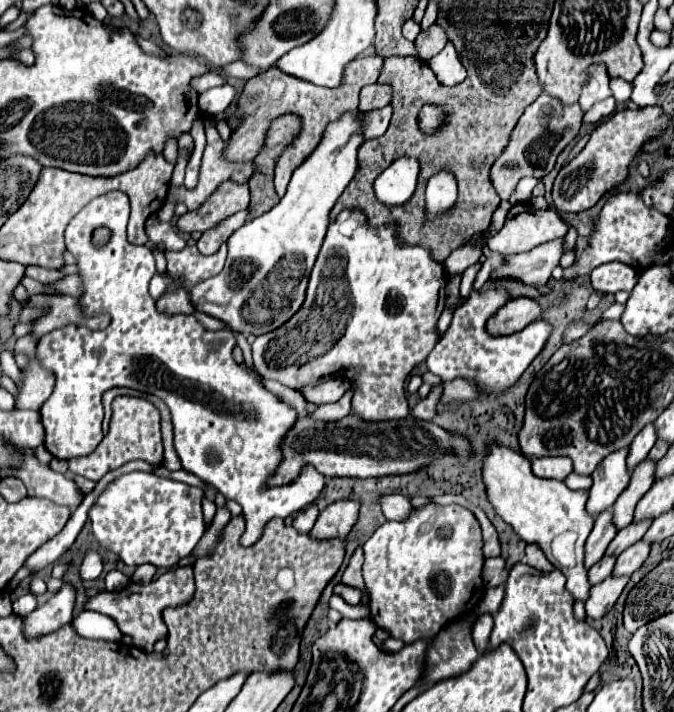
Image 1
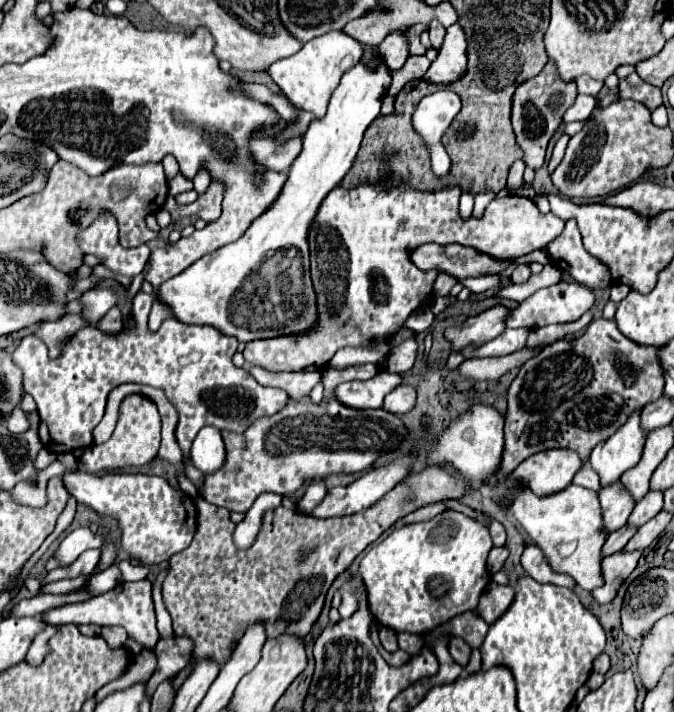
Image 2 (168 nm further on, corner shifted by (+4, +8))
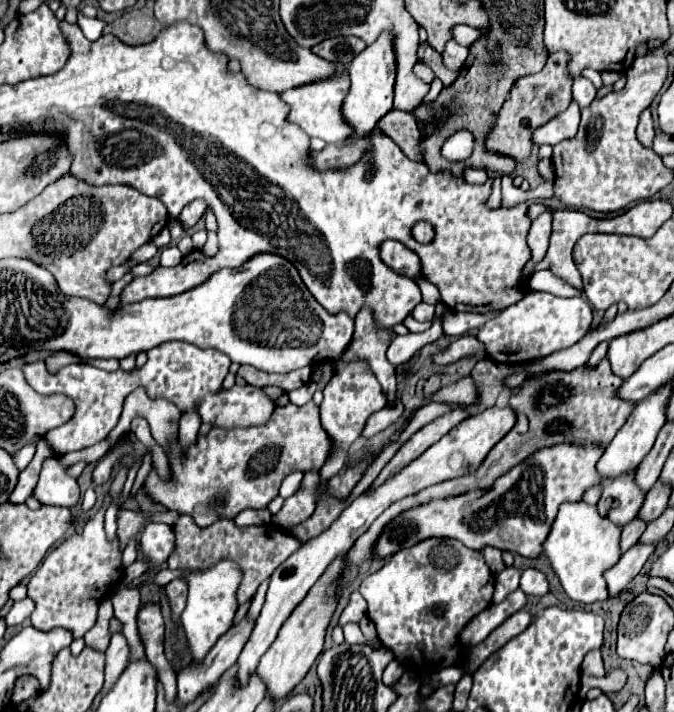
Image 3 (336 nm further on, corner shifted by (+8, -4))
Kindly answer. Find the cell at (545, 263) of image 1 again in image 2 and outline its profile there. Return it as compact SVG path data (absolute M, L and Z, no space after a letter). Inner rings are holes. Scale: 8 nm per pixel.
M423 244L413 248L409 254L413 264L421 270L437 270L439 274L449 274L455 278L469 278L479 276L485 272L503 272L505 268L513 266L513 262L493 260L487 254L479 254L473 248L465 248L459 244L439 246L439 244Z

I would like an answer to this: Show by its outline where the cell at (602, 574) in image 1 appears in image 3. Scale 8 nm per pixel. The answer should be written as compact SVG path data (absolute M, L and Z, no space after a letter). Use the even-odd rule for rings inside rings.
M635 518L635 520L631 520L631 522L623 528L623 532L621 532L621 542L619 542L621 554L625 554L631 546L635 546L635 544L639 542L639 538L641 538L645 526L647 526L647 524L645 524L643 520Z

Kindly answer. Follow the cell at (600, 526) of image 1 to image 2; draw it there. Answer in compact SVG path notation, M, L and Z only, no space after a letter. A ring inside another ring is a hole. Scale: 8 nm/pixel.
M613 482L605 488L601 488L599 500L601 500L601 508L603 508L603 522L609 532L627 524L627 518L635 508L635 500L633 500L633 496L629 496L629 492L625 492L623 484Z

